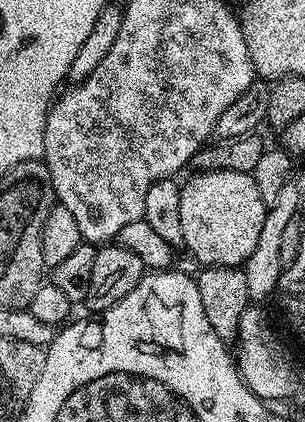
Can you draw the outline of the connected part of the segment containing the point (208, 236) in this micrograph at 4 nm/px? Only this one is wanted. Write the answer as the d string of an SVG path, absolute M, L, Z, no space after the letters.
M200 171L191 176L187 183L181 184L180 193L180 226L184 232L182 242L185 250L190 250L202 267L242 267L256 250L268 206L260 197L260 189L256 189L253 174L245 171Z

